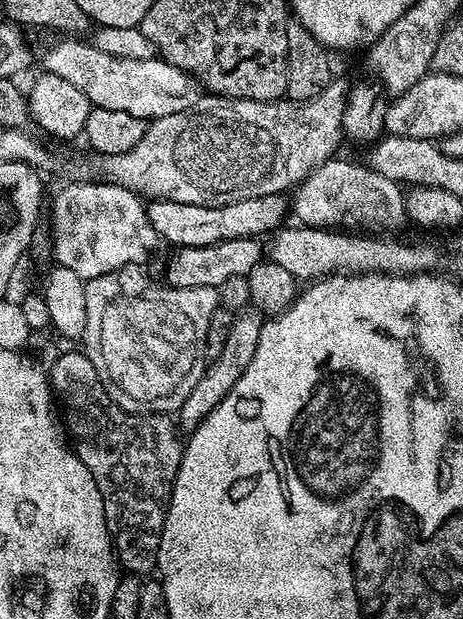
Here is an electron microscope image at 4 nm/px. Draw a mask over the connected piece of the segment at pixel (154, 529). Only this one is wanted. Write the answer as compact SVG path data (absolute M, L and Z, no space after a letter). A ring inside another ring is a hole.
M76 350L63 352L57 364L53 365L49 372L51 389L61 407L61 418L69 431L74 452L81 464L89 468L103 497L107 531L111 533L111 544L116 549L118 563L132 575L145 576L143 574L152 573L158 565L167 506L171 503L171 490L175 487L179 461L183 458L183 446L179 442L181 436L176 423L168 415L131 414L128 410L120 410L105 384L101 384L97 368L93 368L86 353Z

